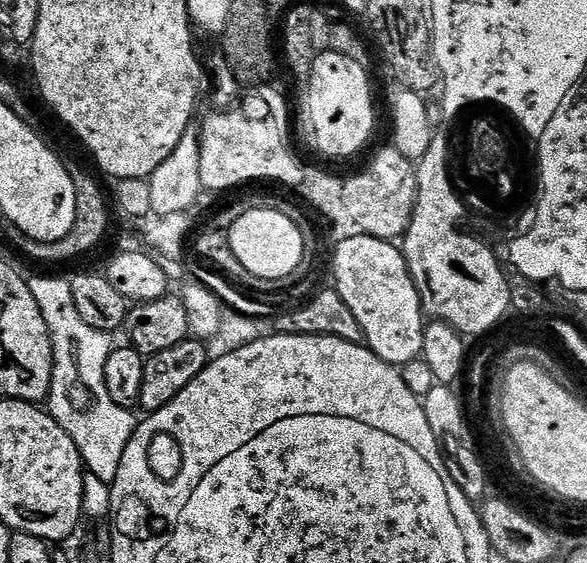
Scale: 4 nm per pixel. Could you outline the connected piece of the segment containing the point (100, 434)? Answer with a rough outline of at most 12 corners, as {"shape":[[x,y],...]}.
{"shape":[[31,276],[53,346],[47,411],[89,467],[128,449],[137,418],[104,370],[112,337],[66,279]]}

